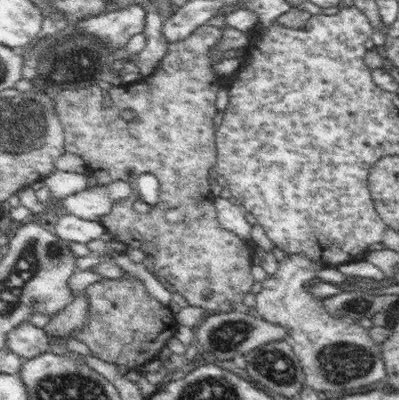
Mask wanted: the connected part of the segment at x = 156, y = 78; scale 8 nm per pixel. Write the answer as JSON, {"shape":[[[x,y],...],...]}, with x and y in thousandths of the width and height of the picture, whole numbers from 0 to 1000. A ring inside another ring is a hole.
{"shape":[[[509,60],[496,65],[469,95],[459,100],[431,105],[419,120],[419,135],[409,140],[401,165],[393,168],[383,183],[358,198],[323,210],[308,210],[296,218],[278,218],[271,225],[256,225],[248,213],[228,213],[213,220],[198,220],[198,225],[158,225],[138,240],[135,278],[143,283],[145,298],[153,300],[155,318],[163,320],[163,378],[165,383],[178,383],[195,388],[203,398],[213,400],[226,425],[226,450],[228,458],[238,463],[268,465],[293,453],[308,453],[321,458],[331,468],[328,485],[311,498],[288,505],[278,528],[258,540],[251,555],[261,563],[261,570],[273,580],[293,605],[308,605],[323,618],[351,618],[371,638],[383,640],[383,683],[406,690],[416,703],[429,708],[444,723],[444,733],[461,740],[471,753],[471,760],[484,768],[504,768],[514,773],[521,783],[566,783],[579,780],[591,773],[609,770],[609,750],[614,740],[627,733],[627,725],[639,708],[637,695],[629,683],[629,668],[634,665],[634,640],[639,633],[639,620],[629,620],[622,603],[612,595],[594,590],[586,580],[559,570],[559,563],[544,548],[539,498],[541,493],[526,478],[526,448],[524,433],[529,420],[536,420],[544,410],[544,365],[541,365],[541,323],[534,315],[534,293],[529,285],[541,285],[544,273],[539,253],[544,245],[544,230],[551,225],[556,190],[536,183],[529,165],[544,160],[524,143],[524,125],[549,105],[559,90],[559,70],[544,70],[531,63]],[[303,275],[338,275],[341,298],[331,303],[311,300],[303,293]],[[378,433],[393,443],[398,453],[396,475],[396,510],[391,518],[378,518],[378,523],[361,533],[346,535],[336,525],[336,510],[343,500],[353,498],[348,485],[343,448],[348,438]]]}

